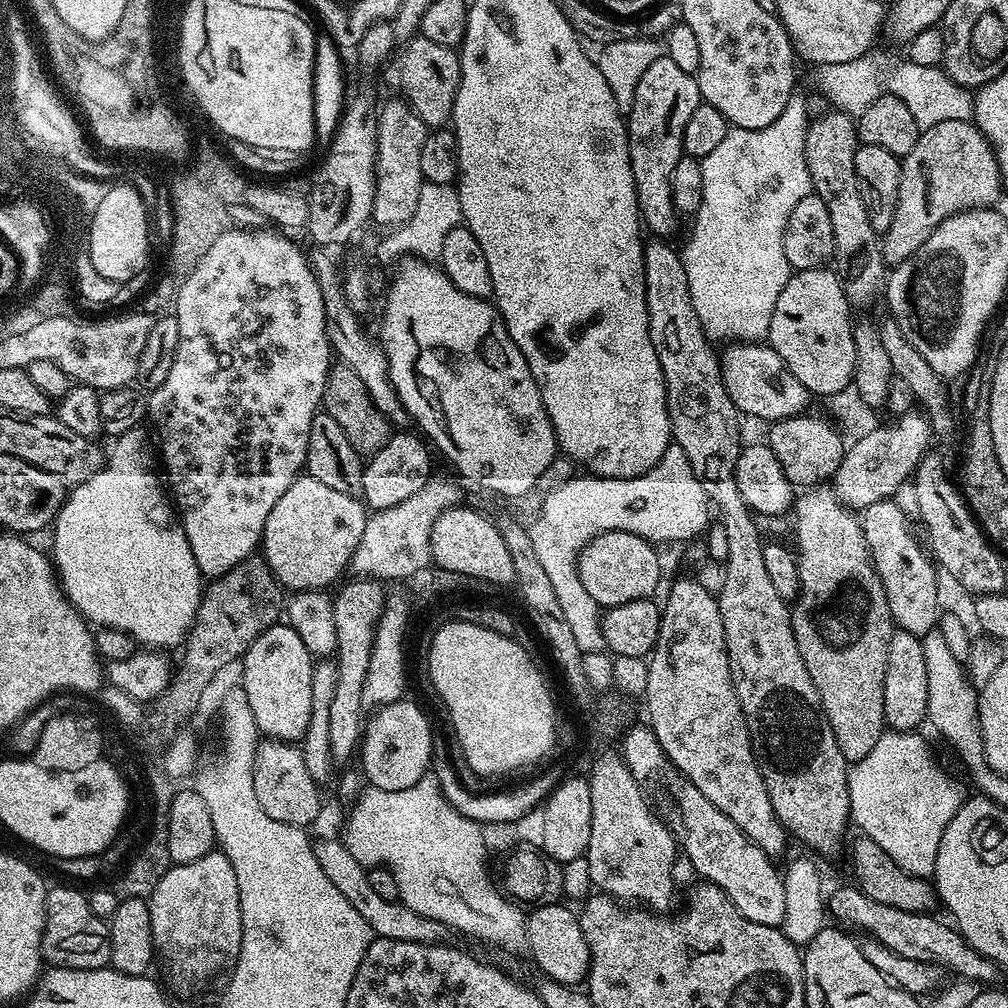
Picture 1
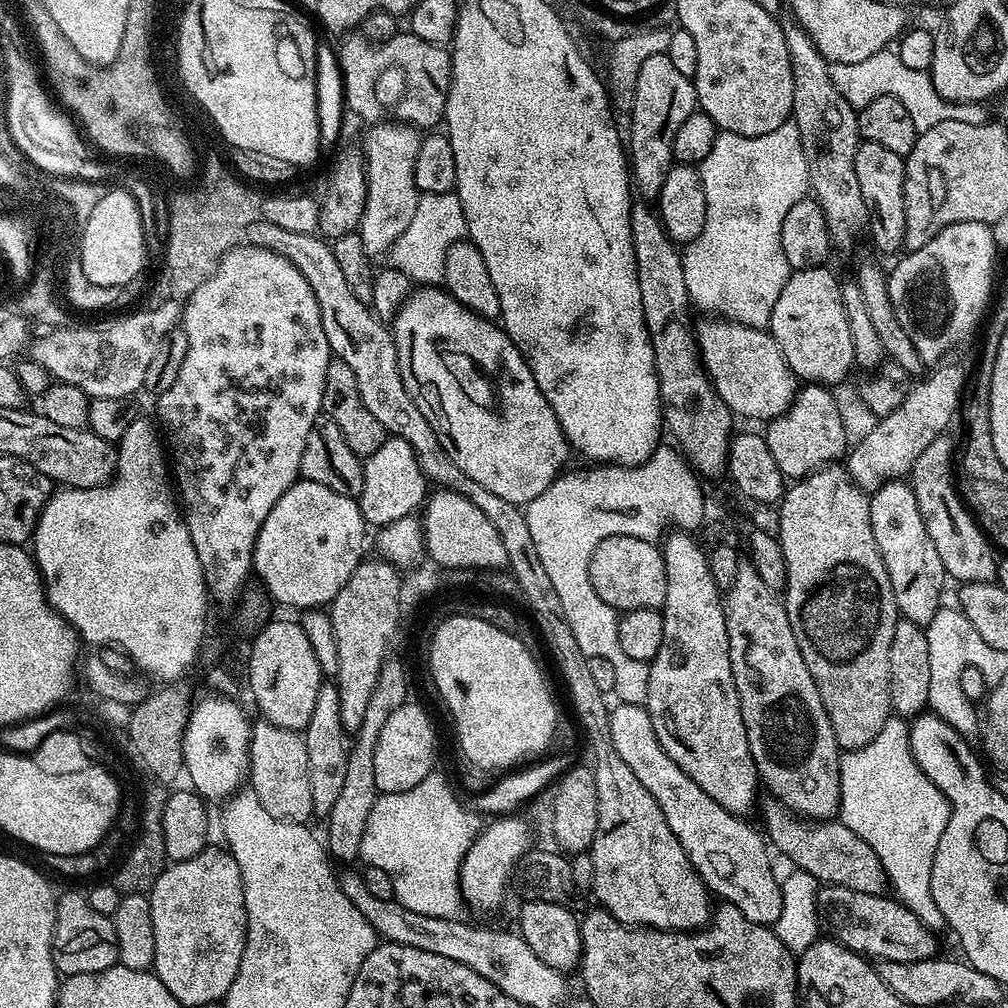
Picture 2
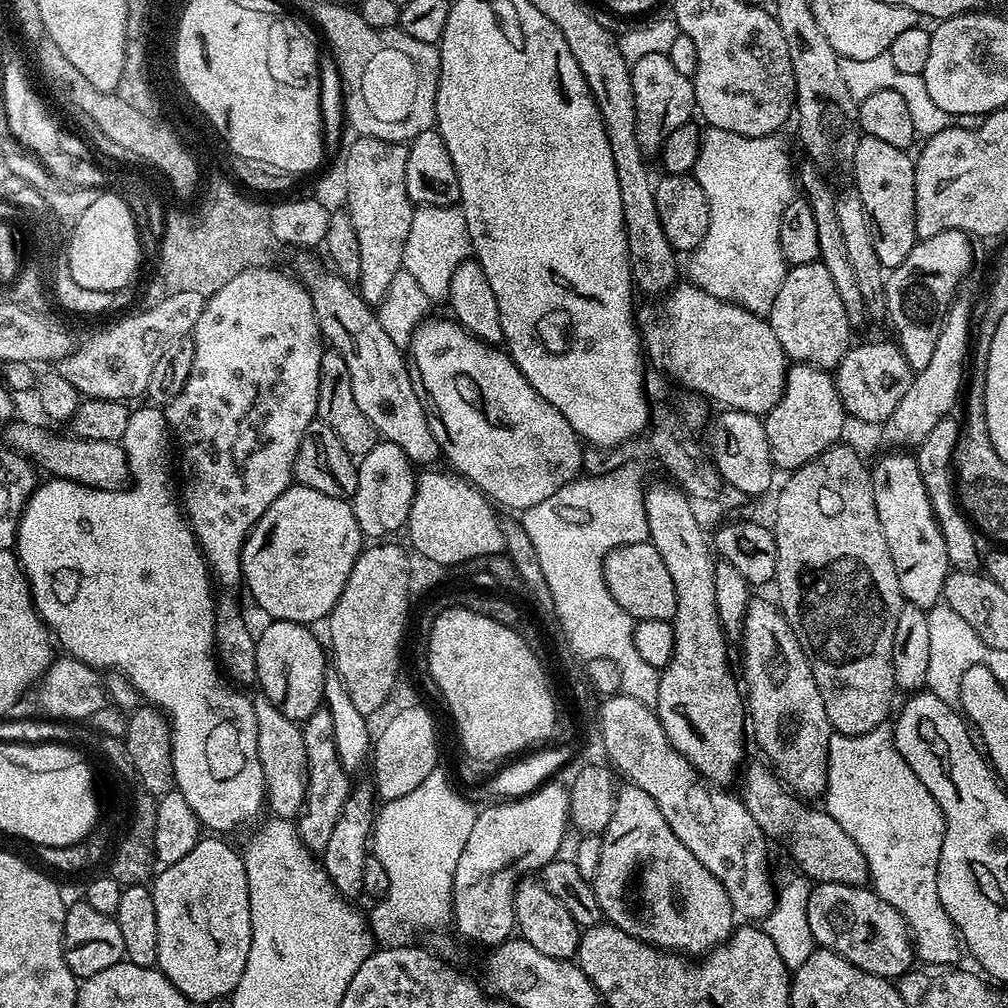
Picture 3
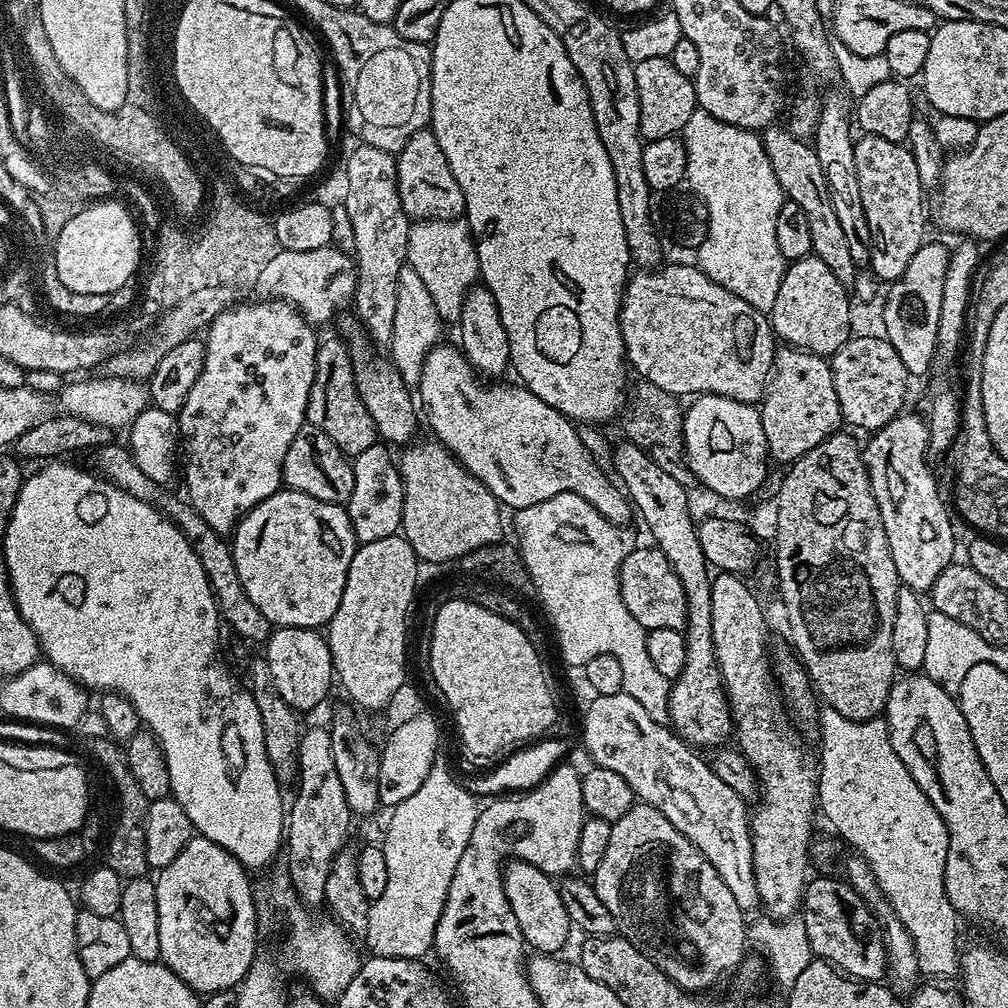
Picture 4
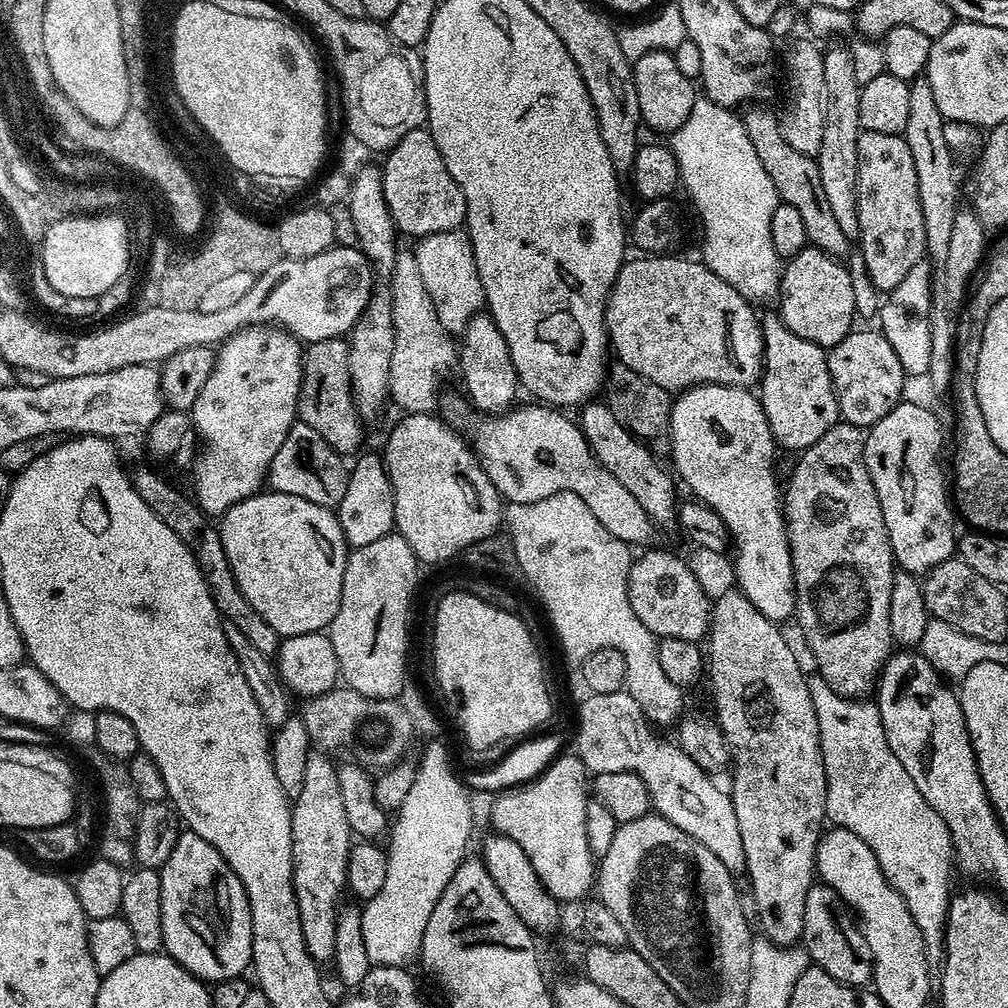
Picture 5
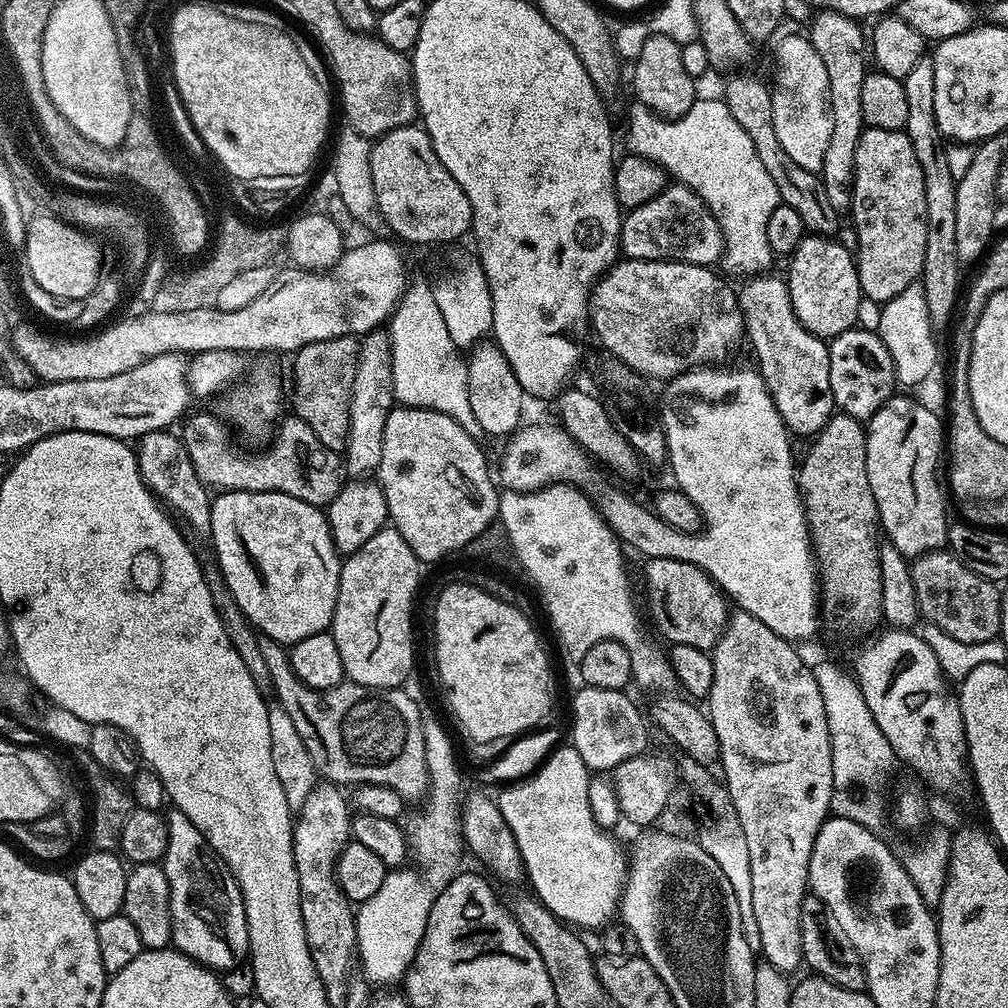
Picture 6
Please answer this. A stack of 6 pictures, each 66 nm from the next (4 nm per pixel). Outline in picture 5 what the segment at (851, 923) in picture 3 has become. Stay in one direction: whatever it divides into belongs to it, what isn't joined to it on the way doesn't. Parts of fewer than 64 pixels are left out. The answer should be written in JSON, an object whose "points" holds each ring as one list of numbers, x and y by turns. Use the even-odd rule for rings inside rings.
{"points":[[823,882,813,883,812,889,806,894,802,947,809,961,815,967,826,970,830,978,852,988,862,988,872,984,872,955,859,927,851,919,844,920,844,912,846,905,834,889]]}

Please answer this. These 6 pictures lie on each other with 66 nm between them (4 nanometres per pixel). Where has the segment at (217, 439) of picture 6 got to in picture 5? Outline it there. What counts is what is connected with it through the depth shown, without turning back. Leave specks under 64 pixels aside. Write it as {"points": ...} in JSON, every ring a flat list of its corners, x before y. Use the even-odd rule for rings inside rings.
{"points":[[297,422,292,425,290,434,286,434,282,450,274,454,272,464,268,467,266,484,273,492,294,494,298,498,306,498,306,502,335,509,346,495,349,471,345,457,334,451,326,442,326,438,322,438,322,434,310,430,310,426,306,426,303,422]]}

